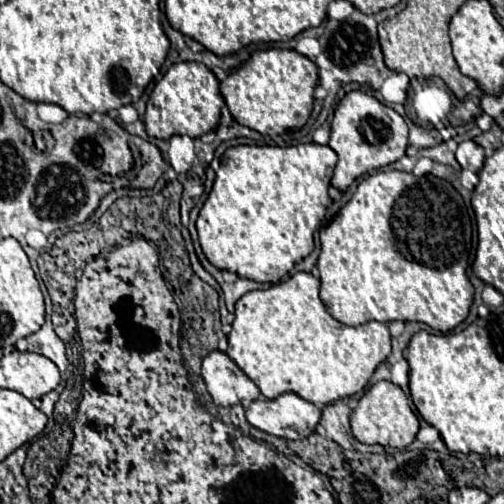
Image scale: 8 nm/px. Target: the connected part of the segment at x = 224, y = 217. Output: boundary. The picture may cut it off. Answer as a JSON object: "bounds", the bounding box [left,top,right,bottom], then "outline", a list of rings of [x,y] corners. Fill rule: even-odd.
{"bounds":[197,144,337,284],"outline":[[[297,144],[297,146],[231,146],[221,156],[221,168],[217,170],[209,198],[205,200],[199,218],[197,234],[199,244],[207,260],[219,270],[229,270],[241,278],[249,278],[261,284],[277,284],[287,272],[313,250],[313,234],[325,210],[329,206],[327,188],[331,184],[337,154],[329,146],[321,144]]]}

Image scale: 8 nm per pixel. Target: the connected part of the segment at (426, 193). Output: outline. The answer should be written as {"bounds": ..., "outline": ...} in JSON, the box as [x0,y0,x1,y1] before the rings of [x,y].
{"bounds":[317,170,475,332],"outline":[[[387,170],[387,172],[375,172],[371,176],[367,176],[355,190],[355,194],[351,196],[351,200],[339,210],[339,214],[327,224],[321,228],[321,254],[319,254],[319,260],[317,260],[317,268],[319,268],[319,280],[321,280],[321,302],[325,304],[327,312],[347,324],[347,326],[359,326],[363,322],[369,322],[369,320],[377,320],[377,322],[393,322],[393,320],[415,320],[415,322],[423,322],[423,324],[429,324],[431,328],[439,330],[439,332],[449,332],[453,328],[457,328],[469,314],[469,306],[473,302],[473,284],[469,282],[467,274],[465,274],[465,268],[469,264],[469,254],[473,252],[473,246],[475,246],[475,238],[473,238],[473,228],[471,228],[471,220],[469,220],[469,214],[467,214],[467,208],[463,204],[463,198],[461,194],[453,188],[451,182],[447,180],[439,180],[435,176],[423,176],[423,178],[417,178],[409,172],[403,172],[403,170]]]}

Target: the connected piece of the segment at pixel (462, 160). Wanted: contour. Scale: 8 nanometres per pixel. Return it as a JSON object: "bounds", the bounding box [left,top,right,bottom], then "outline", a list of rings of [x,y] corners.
{"bounds":[455,140,485,172],"outline":[[[473,140],[461,142],[455,150],[455,156],[457,156],[457,162],[461,164],[461,168],[467,168],[471,172],[479,172],[483,168],[483,162],[485,162],[483,148]]]}

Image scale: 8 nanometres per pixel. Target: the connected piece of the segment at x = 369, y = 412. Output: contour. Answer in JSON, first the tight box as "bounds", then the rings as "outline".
{"bounds":[351,382,419,448],"outline":[[[375,382],[361,398],[357,408],[351,412],[351,430],[353,436],[363,444],[381,444],[381,446],[393,446],[393,448],[405,448],[409,446],[417,432],[419,432],[419,420],[415,412],[409,406],[409,398],[405,392],[395,386],[393,382]]]}

